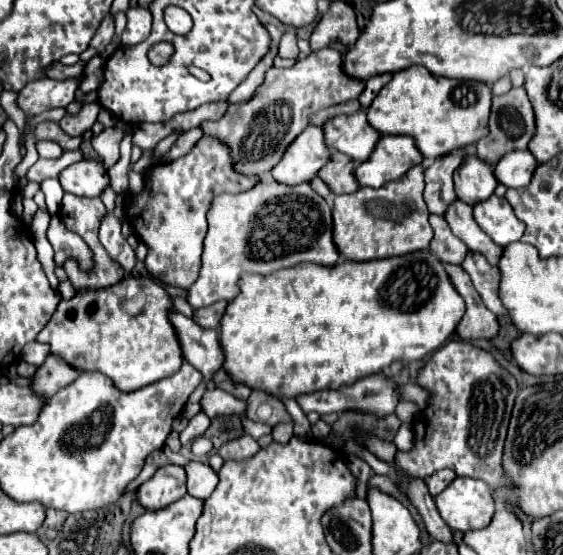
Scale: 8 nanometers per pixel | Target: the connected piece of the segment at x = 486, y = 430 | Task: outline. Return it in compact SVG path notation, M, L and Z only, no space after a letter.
M451 340L439 348L419 370L417 386L431 392L431 398L427 408L413 416L411 426L415 444L411 450L399 452L395 464L377 460L355 440L347 440L345 450L365 460L377 474L387 474L393 480L395 466L399 466L419 478L427 478L443 468L453 468L457 476L479 478L491 488L507 484L501 468L501 452L511 408L519 392L515 376L505 370L489 350L463 340Z

